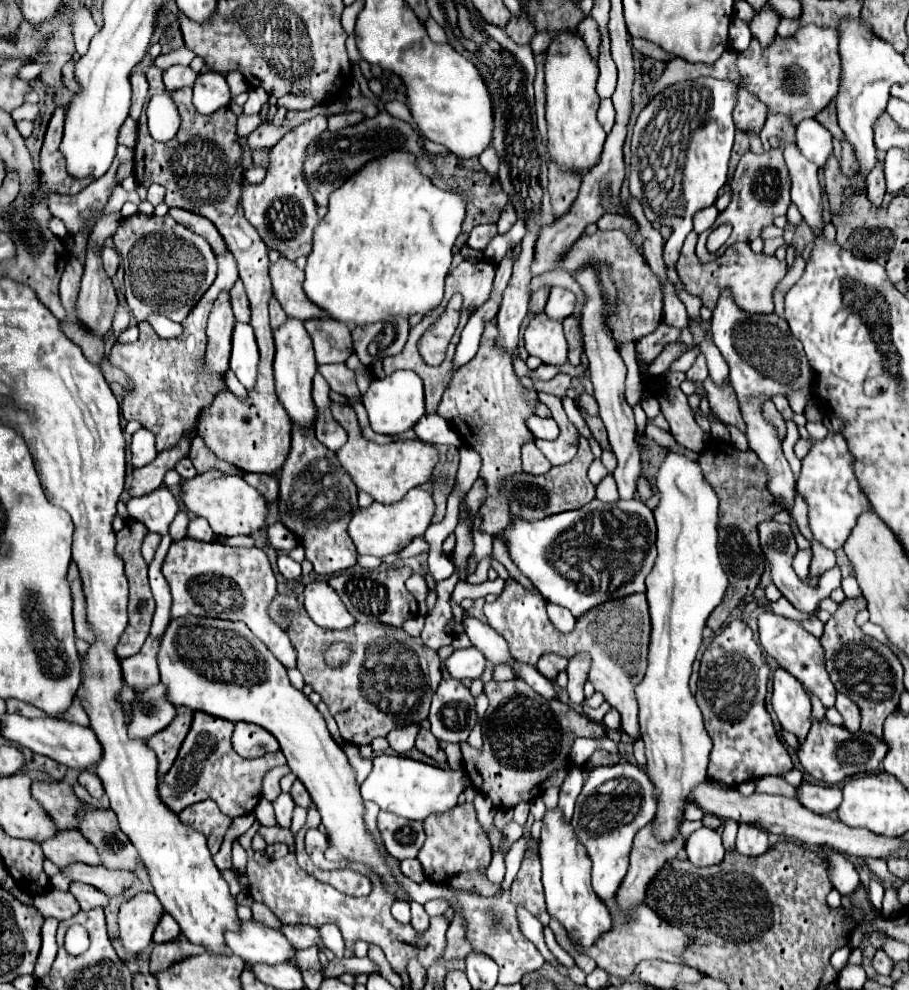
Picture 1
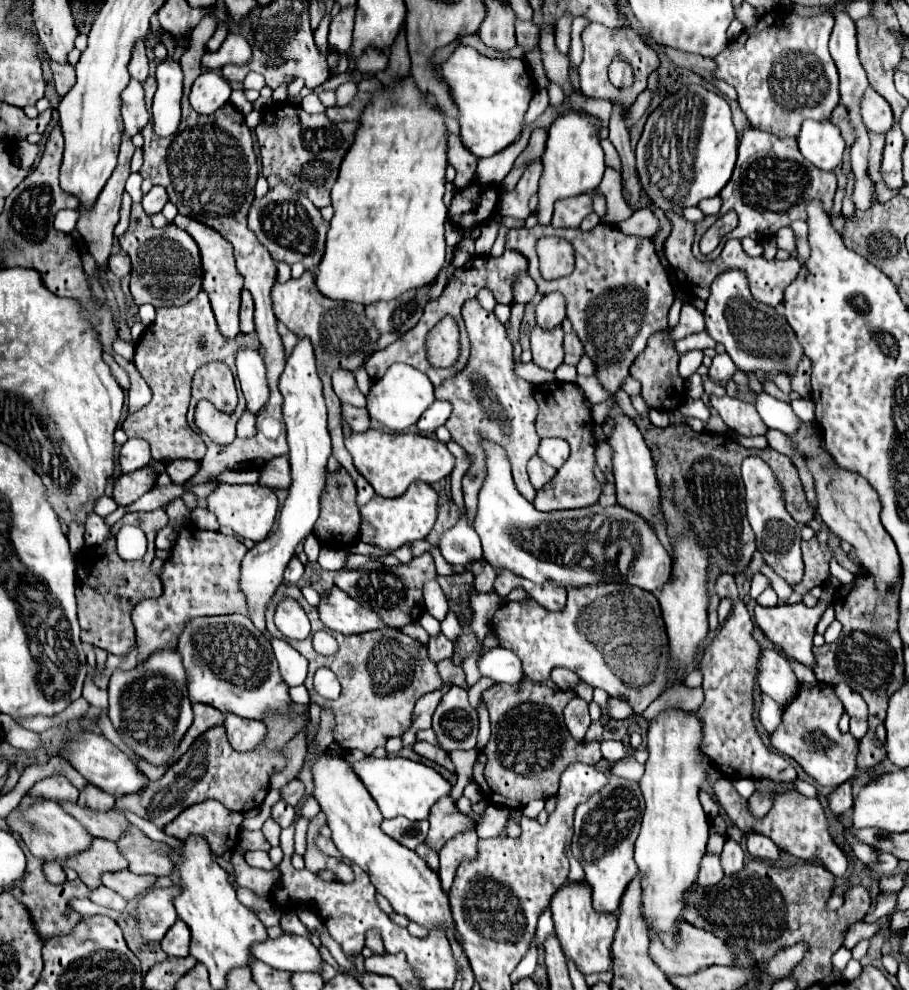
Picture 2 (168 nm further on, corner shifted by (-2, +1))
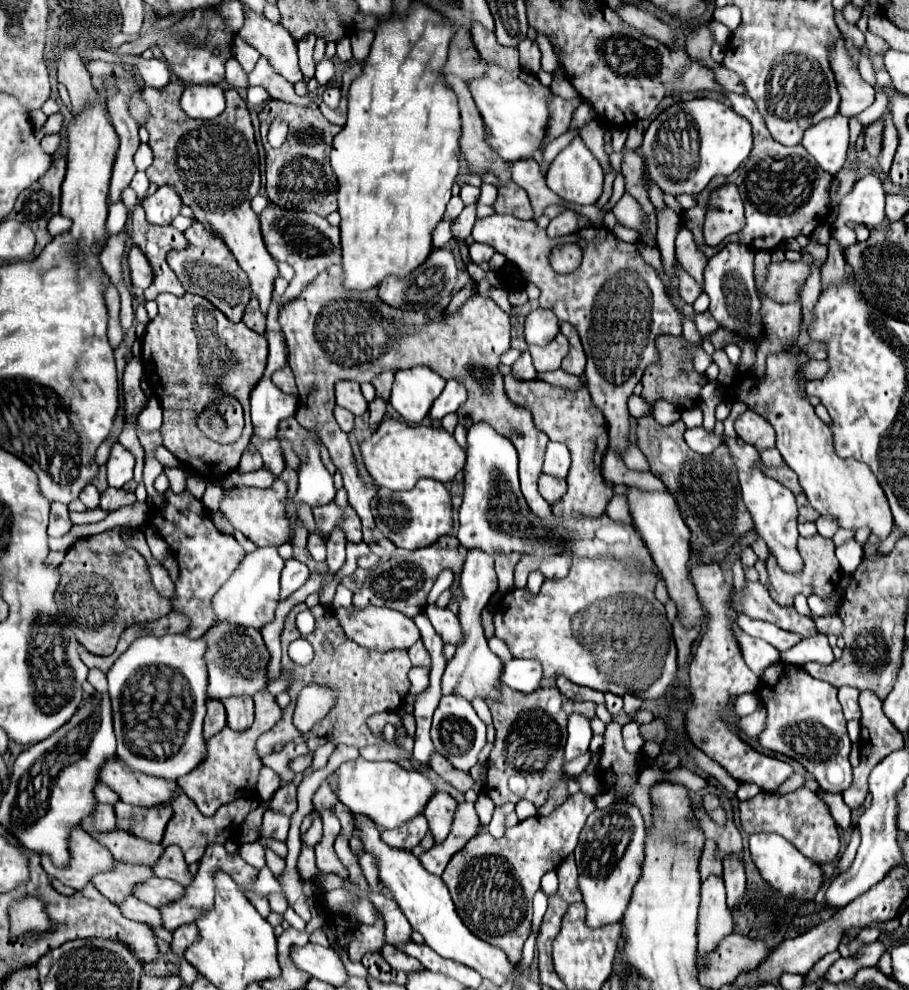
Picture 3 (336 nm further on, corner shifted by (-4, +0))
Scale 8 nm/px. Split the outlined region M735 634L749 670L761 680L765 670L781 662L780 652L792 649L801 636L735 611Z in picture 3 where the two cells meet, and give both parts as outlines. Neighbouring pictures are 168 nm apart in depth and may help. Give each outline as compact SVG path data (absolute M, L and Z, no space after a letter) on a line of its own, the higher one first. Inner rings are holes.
M741 610L735 611L734 617L736 626L741 628L744 633L767 641L767 643L776 647L780 652L792 649L796 643L802 641L801 636L790 633L790 631L783 631L780 627L766 621L753 619L742 613Z
M738 626L735 634L745 664L758 679L761 680L766 669L781 662L780 651L767 641L744 633Z

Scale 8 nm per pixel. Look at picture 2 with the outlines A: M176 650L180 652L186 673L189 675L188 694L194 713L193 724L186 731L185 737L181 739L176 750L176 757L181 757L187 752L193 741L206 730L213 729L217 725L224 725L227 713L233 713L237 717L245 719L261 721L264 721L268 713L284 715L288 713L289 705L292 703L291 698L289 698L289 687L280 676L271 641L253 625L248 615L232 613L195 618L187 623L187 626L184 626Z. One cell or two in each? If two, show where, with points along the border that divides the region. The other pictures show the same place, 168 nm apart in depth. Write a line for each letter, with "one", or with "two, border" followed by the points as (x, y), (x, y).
A: two, border (192, 703), (202, 702), (211, 705), (224, 714)

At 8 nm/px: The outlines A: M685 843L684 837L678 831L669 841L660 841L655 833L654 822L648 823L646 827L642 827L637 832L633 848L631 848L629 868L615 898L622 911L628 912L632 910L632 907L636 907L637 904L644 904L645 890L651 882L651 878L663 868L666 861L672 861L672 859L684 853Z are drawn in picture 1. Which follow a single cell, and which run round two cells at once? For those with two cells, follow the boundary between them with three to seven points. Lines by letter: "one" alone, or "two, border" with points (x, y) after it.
A: one

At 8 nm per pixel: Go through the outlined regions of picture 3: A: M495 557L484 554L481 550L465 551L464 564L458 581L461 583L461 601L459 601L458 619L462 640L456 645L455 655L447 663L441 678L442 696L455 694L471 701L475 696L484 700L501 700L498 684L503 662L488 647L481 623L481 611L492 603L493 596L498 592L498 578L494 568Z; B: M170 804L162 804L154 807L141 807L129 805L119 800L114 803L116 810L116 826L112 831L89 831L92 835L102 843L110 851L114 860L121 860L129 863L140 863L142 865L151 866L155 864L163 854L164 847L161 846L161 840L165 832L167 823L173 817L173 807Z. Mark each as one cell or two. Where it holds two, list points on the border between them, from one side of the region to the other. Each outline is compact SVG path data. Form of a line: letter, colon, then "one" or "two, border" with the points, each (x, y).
A: one
B: two, border (116, 826), (141, 835), (153, 842), (159, 842)

